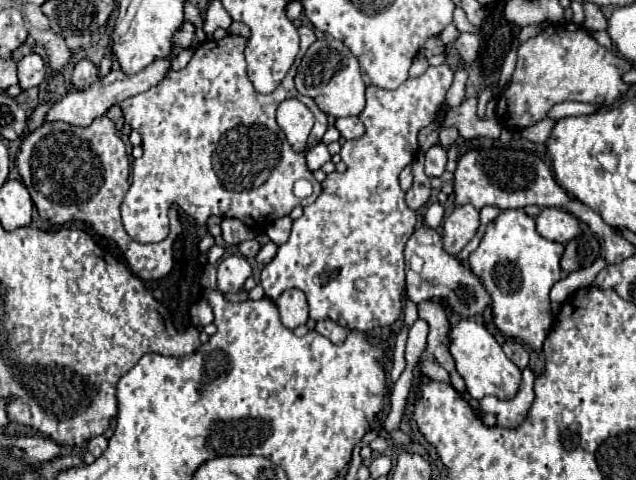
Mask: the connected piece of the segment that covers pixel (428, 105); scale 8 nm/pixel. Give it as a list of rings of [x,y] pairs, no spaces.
[[[447,62],[441,66],[431,66],[419,78],[407,78],[397,90],[383,90],[369,86],[367,106],[359,114],[365,134],[357,140],[347,140],[341,148],[341,160],[347,164],[343,173],[331,172],[321,182],[323,192],[319,198],[303,210],[303,216],[293,222],[289,240],[279,246],[275,258],[265,264],[261,272],[261,286],[269,300],[277,300],[285,288],[299,288],[305,292],[309,302],[309,318],[323,320],[331,318],[347,330],[373,332],[379,328],[393,326],[403,312],[403,290],[405,290],[405,262],[403,246],[415,230],[417,214],[407,208],[405,192],[399,186],[401,170],[413,162],[419,150],[419,132],[437,122],[445,106],[447,90],[453,82],[453,70]]]

